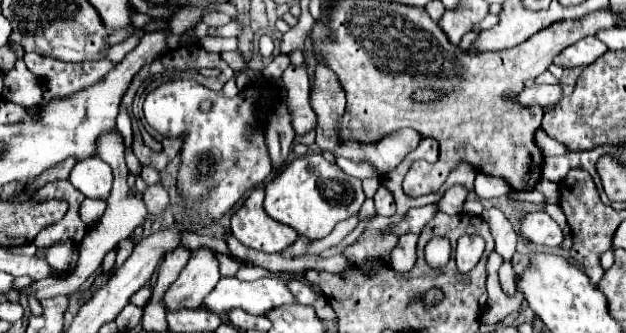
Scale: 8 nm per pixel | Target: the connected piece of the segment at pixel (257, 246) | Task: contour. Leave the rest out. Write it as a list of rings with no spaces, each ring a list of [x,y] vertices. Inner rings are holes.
[[[263,188],[251,190],[243,206],[231,216],[231,232],[247,248],[269,254],[285,252],[297,238],[297,232],[285,224],[273,222],[263,210],[263,198]]]

